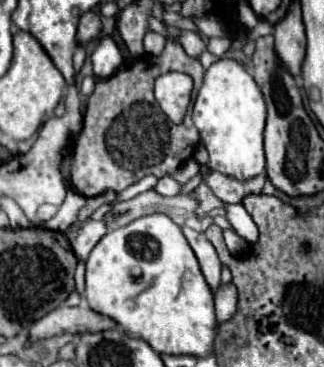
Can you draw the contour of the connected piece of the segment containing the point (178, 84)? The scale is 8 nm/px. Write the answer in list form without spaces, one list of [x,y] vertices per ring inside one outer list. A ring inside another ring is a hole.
[[[169,72],[159,76],[154,82],[154,96],[160,108],[176,124],[182,122],[188,110],[190,92],[192,92],[192,78],[184,73]]]

